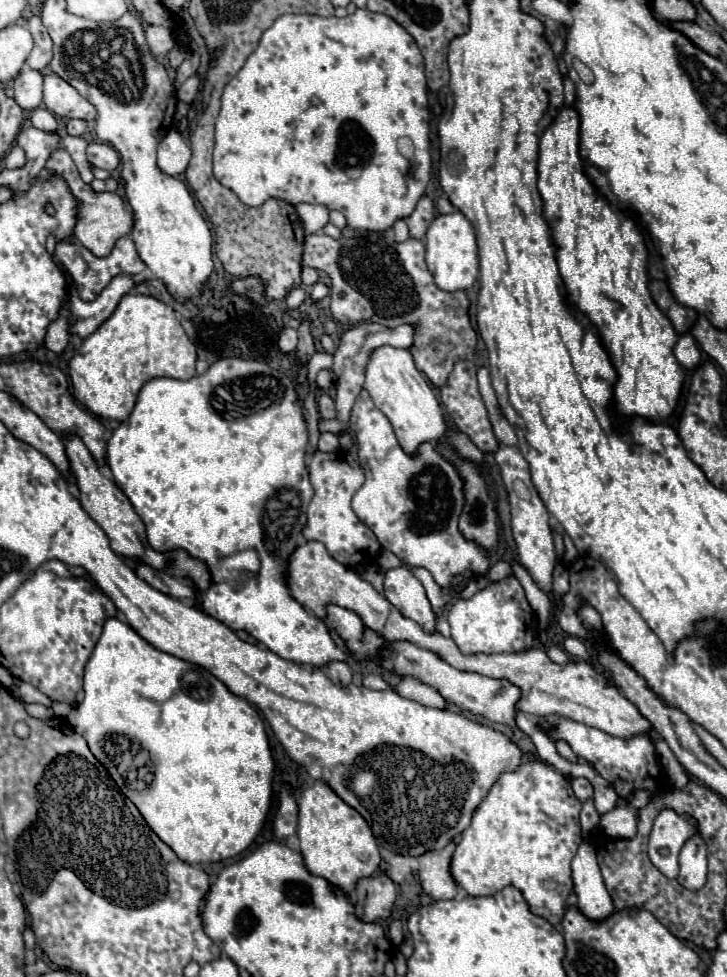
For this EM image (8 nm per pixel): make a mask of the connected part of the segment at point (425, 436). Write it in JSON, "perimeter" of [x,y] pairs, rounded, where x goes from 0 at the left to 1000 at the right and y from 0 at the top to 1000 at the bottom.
{"perimeter":[[[535,353],[513,357],[502,378],[502,398],[508,400],[516,417],[538,431],[557,464],[568,464],[582,451],[609,451],[615,433],[596,398],[574,380],[563,357],[546,357]]]}

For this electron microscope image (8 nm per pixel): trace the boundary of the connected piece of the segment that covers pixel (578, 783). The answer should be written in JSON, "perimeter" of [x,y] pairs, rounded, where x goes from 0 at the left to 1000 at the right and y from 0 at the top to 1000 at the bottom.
{"perimeter":[[[805,795],[785,797],[785,803],[788,803],[788,812],[794,814],[794,818],[796,818],[799,822],[816,816],[816,803],[813,803],[813,801],[810,801]]]}

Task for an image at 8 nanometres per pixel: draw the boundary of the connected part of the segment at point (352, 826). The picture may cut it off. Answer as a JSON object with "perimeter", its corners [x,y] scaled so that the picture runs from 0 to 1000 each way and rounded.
{"perimeter":[[[431,799],[414,806],[409,855],[422,889],[450,900],[469,912],[486,912],[494,898],[508,898],[521,889],[524,877],[505,840],[480,826],[447,799]]]}

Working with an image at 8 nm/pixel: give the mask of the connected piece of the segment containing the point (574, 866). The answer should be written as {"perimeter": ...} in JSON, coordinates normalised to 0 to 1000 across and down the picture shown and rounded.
{"perimeter":[[[802,859],[796,871],[785,881],[788,912],[794,916],[794,930],[813,943],[832,943],[846,934],[843,920],[832,910],[824,885],[821,867],[813,859]]]}

